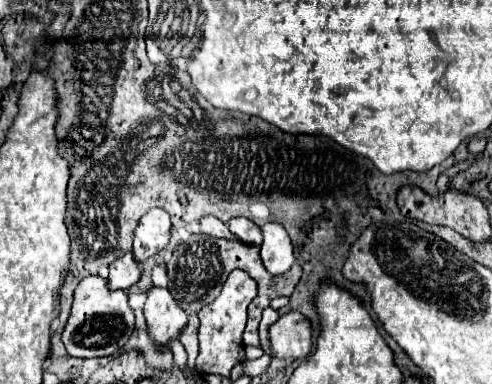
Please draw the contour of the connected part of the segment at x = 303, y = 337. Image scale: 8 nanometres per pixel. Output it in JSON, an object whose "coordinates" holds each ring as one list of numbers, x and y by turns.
{"coordinates":[[289,312,279,316,275,324,269,326,269,344,271,344,271,356,281,360,303,360,311,350,311,326,307,318,299,312]]}

